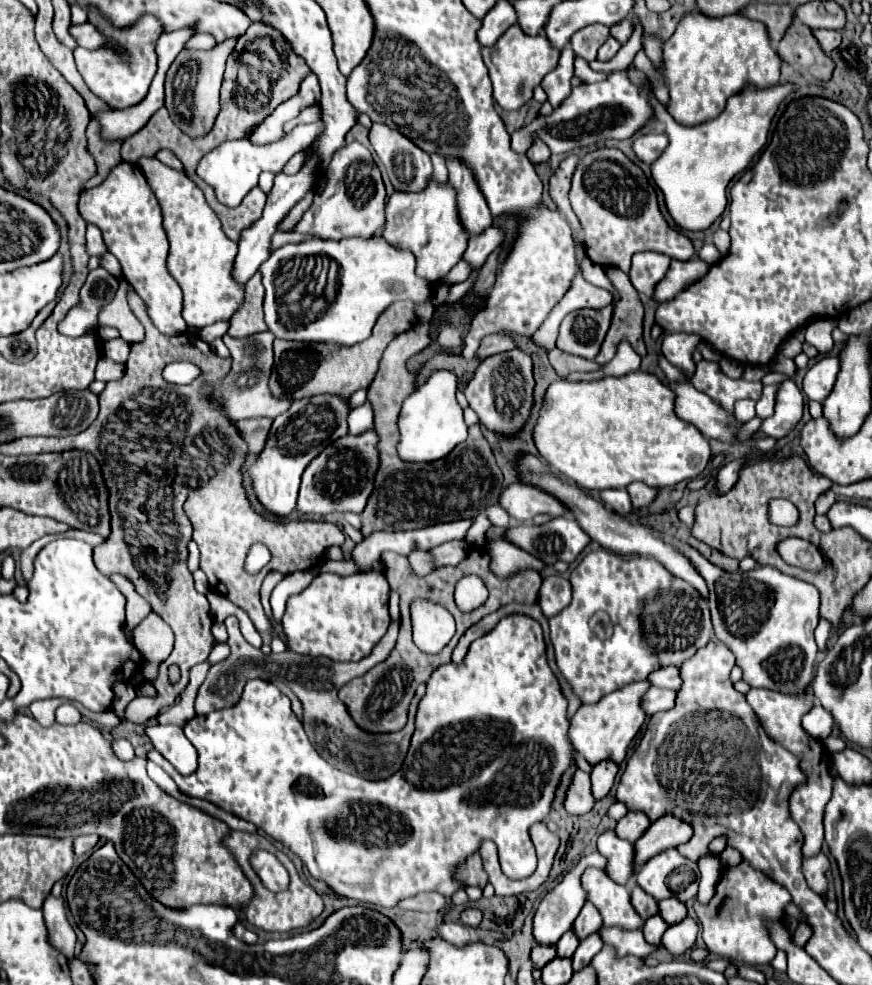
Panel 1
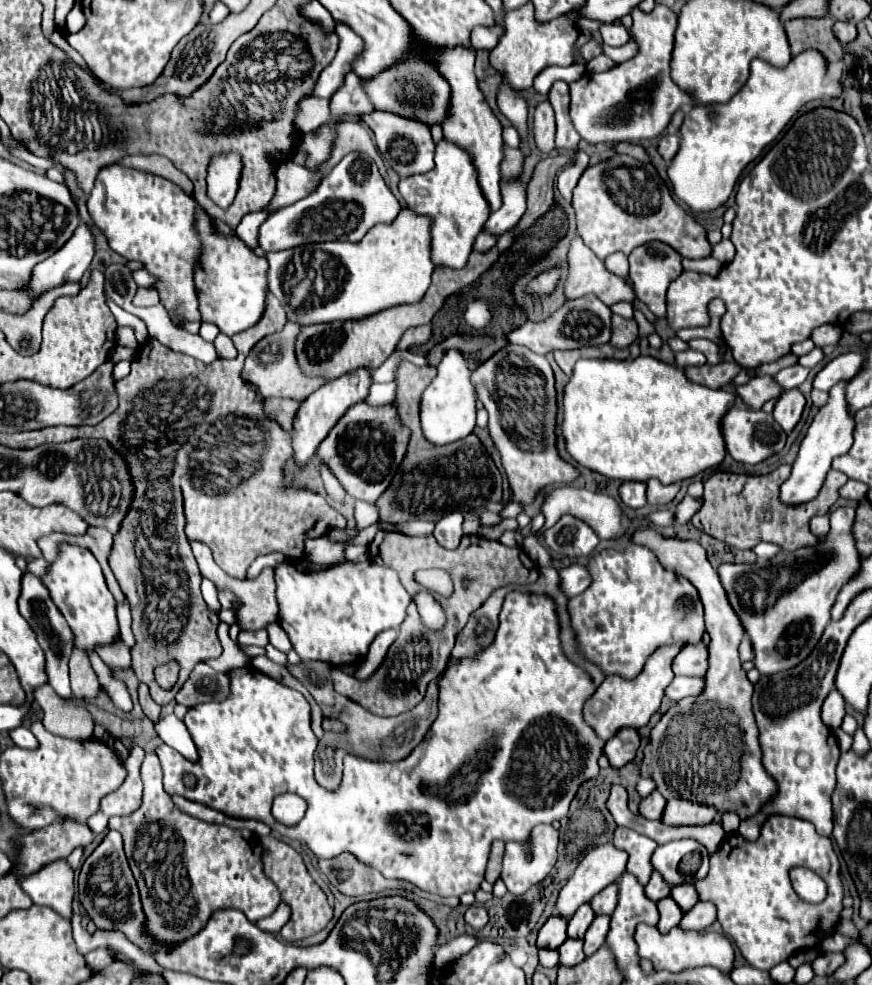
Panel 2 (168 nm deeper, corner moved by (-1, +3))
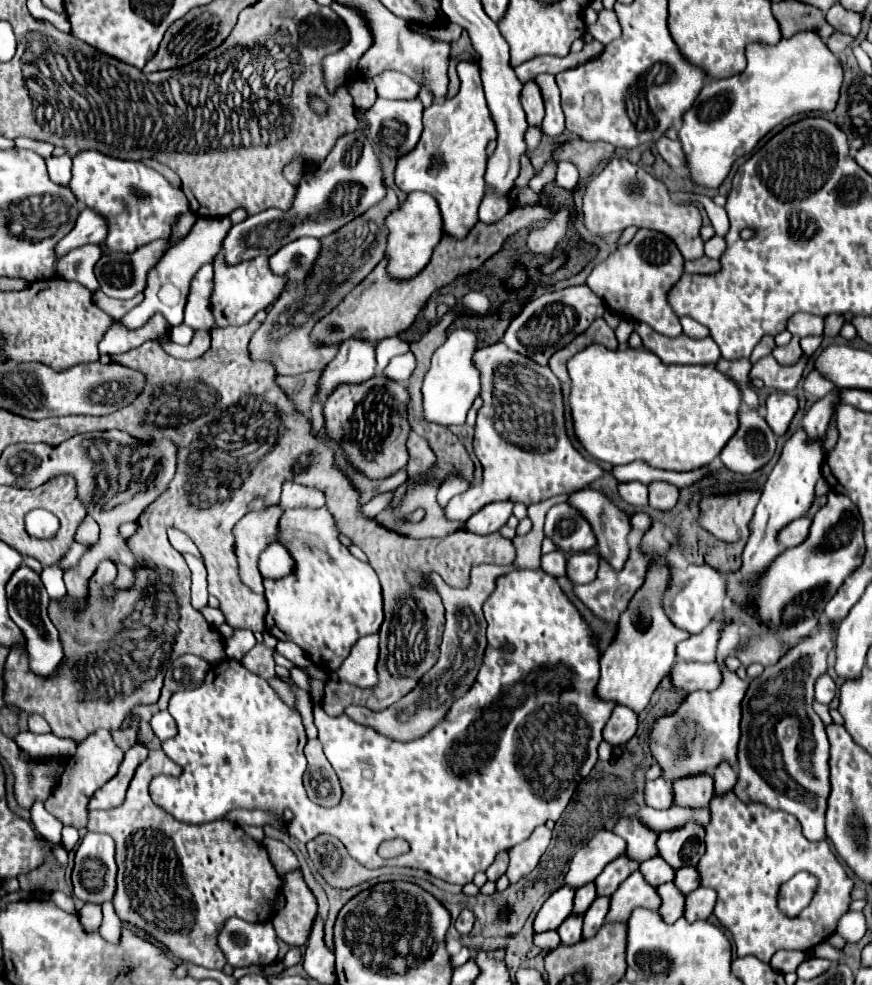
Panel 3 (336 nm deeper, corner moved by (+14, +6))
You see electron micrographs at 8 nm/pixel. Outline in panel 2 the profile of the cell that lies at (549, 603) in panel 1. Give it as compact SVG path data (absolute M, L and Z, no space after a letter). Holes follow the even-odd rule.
M569 565L559 571L559 589L567 599L583 593L589 587L591 579L583 565Z

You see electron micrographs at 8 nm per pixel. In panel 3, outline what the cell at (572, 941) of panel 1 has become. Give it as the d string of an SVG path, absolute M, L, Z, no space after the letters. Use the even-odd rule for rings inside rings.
M588 882L582 888L578 888L576 898L574 898L574 914L584 914L588 910L588 906L594 902L596 898L596 884Z

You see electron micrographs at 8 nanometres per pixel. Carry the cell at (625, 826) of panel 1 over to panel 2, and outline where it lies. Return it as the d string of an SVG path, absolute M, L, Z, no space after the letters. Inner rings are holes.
M653 791L649 797L641 799L641 803L639 803L639 815L645 817L645 819L661 819L665 803L667 801L661 797L661 793Z

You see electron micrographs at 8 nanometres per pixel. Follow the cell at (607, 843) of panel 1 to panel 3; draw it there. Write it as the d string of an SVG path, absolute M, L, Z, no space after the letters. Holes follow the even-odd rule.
M638 816L620 818L620 822L614 826L614 832L626 840L626 844L628 844L626 854L632 860L644 862L644 860L648 860L648 858L658 854L656 838L658 838L660 832L652 830L650 826L646 826Z

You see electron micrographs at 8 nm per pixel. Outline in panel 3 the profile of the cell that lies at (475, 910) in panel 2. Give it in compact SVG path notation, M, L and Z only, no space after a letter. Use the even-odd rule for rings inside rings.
M462 910L462 914L460 914L458 920L454 922L454 926L456 926L456 930L458 930L462 936L470 934L470 930L472 930L472 926L474 926L474 914L472 914L470 910Z

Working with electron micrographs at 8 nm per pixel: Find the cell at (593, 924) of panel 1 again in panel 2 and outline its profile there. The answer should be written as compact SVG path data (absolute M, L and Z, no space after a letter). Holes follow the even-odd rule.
M613 883L613 885L605 887L601 893L597 893L589 901L589 905L595 911L595 915L611 915L617 905L617 883Z

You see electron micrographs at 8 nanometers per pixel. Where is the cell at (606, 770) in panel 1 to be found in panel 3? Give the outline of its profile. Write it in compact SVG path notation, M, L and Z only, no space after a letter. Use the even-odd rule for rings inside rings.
M616 706L606 728L604 728L604 740L608 740L614 746L626 744L638 730L638 714L628 706Z

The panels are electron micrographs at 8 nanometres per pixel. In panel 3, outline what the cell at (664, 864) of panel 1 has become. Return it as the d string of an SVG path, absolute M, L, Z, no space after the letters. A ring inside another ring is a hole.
M686 822L676 830L666 830L658 838L658 854L676 870L696 864L704 854L704 834L704 826L696 822Z

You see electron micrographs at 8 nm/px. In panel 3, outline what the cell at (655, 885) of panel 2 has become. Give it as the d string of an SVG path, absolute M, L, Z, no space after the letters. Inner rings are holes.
M652 856L652 858L644 860L640 864L640 872L644 874L644 878L652 886L660 886L664 882L672 882L674 876L676 876L676 870L672 870L672 866L668 866L664 862L664 858L660 858L660 856Z

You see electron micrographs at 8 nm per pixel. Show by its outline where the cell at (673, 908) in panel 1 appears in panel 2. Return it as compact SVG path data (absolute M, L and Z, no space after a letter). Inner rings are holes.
M687 883L687 885L677 885L677 887L673 887L673 889L671 889L671 897L677 901L677 905L679 905L679 909L683 909L683 913L687 913L687 911L699 901L695 887L689 885L689 883Z

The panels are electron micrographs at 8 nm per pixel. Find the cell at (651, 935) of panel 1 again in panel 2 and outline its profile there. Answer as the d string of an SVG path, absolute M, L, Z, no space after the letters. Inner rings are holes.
M665 897L663 901L659 901L659 903L657 903L657 909L659 909L657 929L659 929L661 933L667 933L669 929L673 929L673 927L681 921L681 917L683 917L681 909L677 907L677 903L675 903L671 897Z

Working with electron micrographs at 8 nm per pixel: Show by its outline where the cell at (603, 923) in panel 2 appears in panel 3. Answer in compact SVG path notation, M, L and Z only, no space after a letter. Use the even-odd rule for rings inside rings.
M596 898L592 902L592 906L584 914L584 938L592 938L600 930L608 914L608 906L610 906L610 898Z

